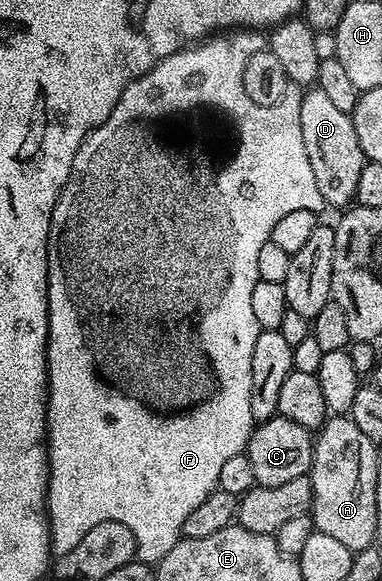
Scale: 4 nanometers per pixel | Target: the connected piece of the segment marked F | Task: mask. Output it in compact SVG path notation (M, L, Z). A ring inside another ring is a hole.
M229 29L229 30L226 30L226 31L225 31L225 32L224 32L224 33L217 33L217 34L214 34L214 35L213 35L213 36L212 36L212 37L209 37L209 38L206 38L206 39L205 39L205 40L204 40L204 41L201 41L201 42L198 42L198 43L197 43L197 44L196 44L196 45L190 45L190 46L188 46L188 47L185 47L185 48L184 48L184 49L182 49L182 50L181 50L181 51L176 51L176 52L175 52L175 53L171 53L171 54L170 54L170 55L169 55L169 56L167 56L167 58L165 58L165 59L161 59L161 60L160 60L160 61L158 61L158 62L157 62L157 64L155 64L155 65L154 65L154 67L153 67L153 68L152 68L152 69L151 69L151 70L150 70L150 71L149 71L149 72L148 72L148 73L147 73L147 74L145 74L145 75L140 75L140 77L138 77L138 79L134 79L134 80L133 80L133 82L132 82L132 83L129 83L129 84L128 84L128 85L127 85L127 89L123 89L123 93L122 93L122 94L121 94L121 96L120 96L120 97L119 97L119 101L118 101L118 102L117 102L117 104L116 104L116 105L115 105L115 109L111 109L111 117L107 117L107 121L103 121L103 125L99 125L99 126L98 126L98 127L97 127L97 128L96 128L96 129L95 129L95 130L93 130L93 132L91 132L91 134L89 134L89 135L88 135L88 137L87 137L87 138L85 138L85 140L83 140L83 141L82 141L82 143L81 143L81 144L80 144L80 145L79 145L79 153L75 153L75 161L74 161L74 162L73 162L73 164L72 164L72 165L71 165L71 173L70 173L70 174L69 174L69 176L68 176L68 177L67 177L67 181L66 181L66 182L65 182L65 184L64 184L64 185L63 185L63 189L62 189L62 190L61 190L61 197L60 197L60 200L59 200L59 227L60 227L60 223L61 223L61 232L59 232L59 233L58 233L58 235L57 235L57 232L56 232L56 235L55 235L55 261L53 261L53 262L50 262L50 264L49 264L49 430L48 430L48 432L47 432L47 435L48 435L48 438L49 438L49 439L50 439L50 440L51 440L51 450L50 450L50 453L49 453L49 501L48 501L48 504L47 504L47 510L48 510L48 512L49 512L49 530L50 530L50 534L51 534L51 542L52 542L52 544L53 544L53 549L54 549L54 552L57 552L57 553L60 553L60 554L61 554L61 555L66 555L66 554L67 554L67 553L71 553L71 549L75 549L75 545L79 545L79 541L83 541L83 537L87 537L87 533L88 533L88 531L89 531L89 530L91 530L91 529L95 529L95 525L99 525L99 521L119 521L119 522L120 522L120 523L122 523L122 524L123 524L123 525L127 525L127 529L131 529L131 533L132 533L132 534L133 534L133 536L134 536L134 537L135 537L135 541L136 541L136 542L137 542L137 554L136 554L136 558L137 558L137 559L138 559L138 560L140 560L140 562L142 562L142 563L148 563L148 564L150 564L150 565L156 565L156 564L158 564L158 563L160 563L160 562L161 562L161 559L162 559L162 558L163 558L163 557L167 557L167 553L171 553L171 549L175 549L175 545L176 545L176 544L177 544L177 543L178 543L178 542L179 542L179 541L180 541L180 540L181 540L181 539L182 539L182 538L183 538L183 536L182 536L182 533L181 533L181 530L182 530L182 529L183 529L183 521L187 521L187 516L188 516L188 515L190 515L190 514L191 514L191 512L193 512L193 510L195 510L195 508L196 508L196 507L197 507L197 506L199 506L199 504L200 504L200 503L202 503L202 502L203 502L203 501L207 501L207 497L208 497L208 496L209 496L209 494L210 494L210 493L212 493L212 491L216 491L216 490L218 490L218 486L217 486L217 482L218 482L218 481L219 481L219 472L220 472L220 470L222 470L222 469L223 469L223 465L224 465L224 463L225 463L225 462L226 462L226 461L228 461L228 460L229 460L229 459L230 459L230 458L231 458L231 457L235 457L235 456L236 456L236 455L240 455L240 454L242 454L242 452L244 452L244 451L245 451L245 450L246 450L246 448L248 448L248 445L249 445L249 438L250 438L250 437L251 437L251 436L253 436L253 429L254 429L254 426L255 426L255 420L254 420L254 417L253 417L253 414L252 414L252 413L251 413L251 353L255 353L255 341L256 341L256 340L257 340L257 338L258 338L258 337L259 337L259 333L260 333L260 332L261 332L261 330L262 330L262 329L261 329L261 326L259 326L259 324L258 324L258 323L257 323L257 322L256 322L256 321L255 321L255 313L254 313L254 311L253 311L253 308L252 308L252 306L251 306L251 289L255 289L255 285L256 285L256 284L257 284L257 281L258 281L258 279L259 279L259 252L261 252L261 250L263 250L263 245L267 245L267 244L268 244L268 243L270 243L270 241L271 241L271 229L275 229L275 225L276 225L276 223L278 223L278 222L279 222L279 220L280 220L280 219L282 219L282 217L283 217L283 216L284 216L284 215L286 215L286 214L287 214L287 213L296 213L296 211L297 211L297 210L299 210L299 209L307 209L307 210L308 210L308 211L315 211L315 212L320 212L320 211L321 211L321 210L322 210L322 208L324 208L324 207L325 207L325 206L326 206L326 204L325 204L325 202L324 202L324 201L323 201L323 193L319 193L319 185L315 185L315 173L314 173L314 171L312 171L312 170L311 170L311 161L307 161L307 149L306 149L306 148L305 148L305 146L304 146L304 145L303 145L303 129L302 129L302 128L301 128L301 126L300 126L300 125L299 125L299 105L300 105L300 104L301 104L301 97L302 97L302 94L303 94L303 91L302 91L302 88L300 88L300 87L298 87L298 85L297 85L297 83L296 83L296 82L295 82L295 81L291 81L291 77L287 77L287 73L283 73L283 65L279 65L279 57L275 57L275 53L274 53L274 52L273 52L273 51L270 51L270 50L269 50L269 48L268 48L268 46L267 46L267 39L266 39L266 36L265 36L265 35L264 35L264 34L262 34L262 32L261 32L261 31L260 31L260 30L257 30L257 29Z

